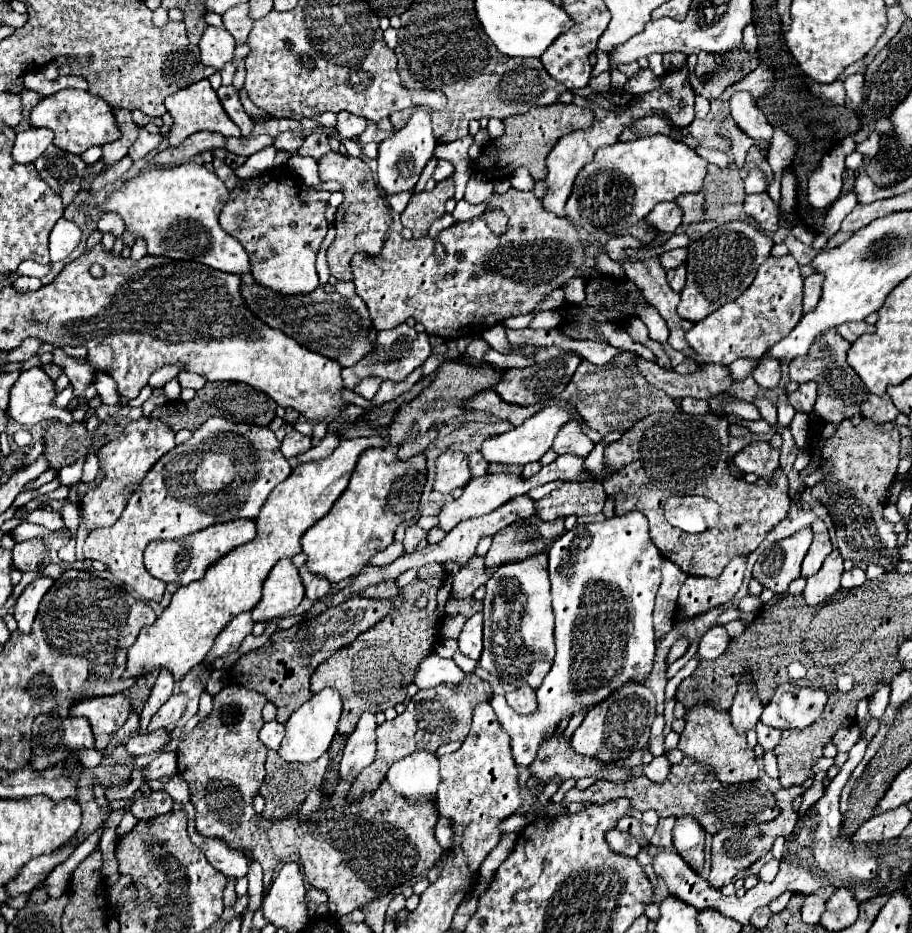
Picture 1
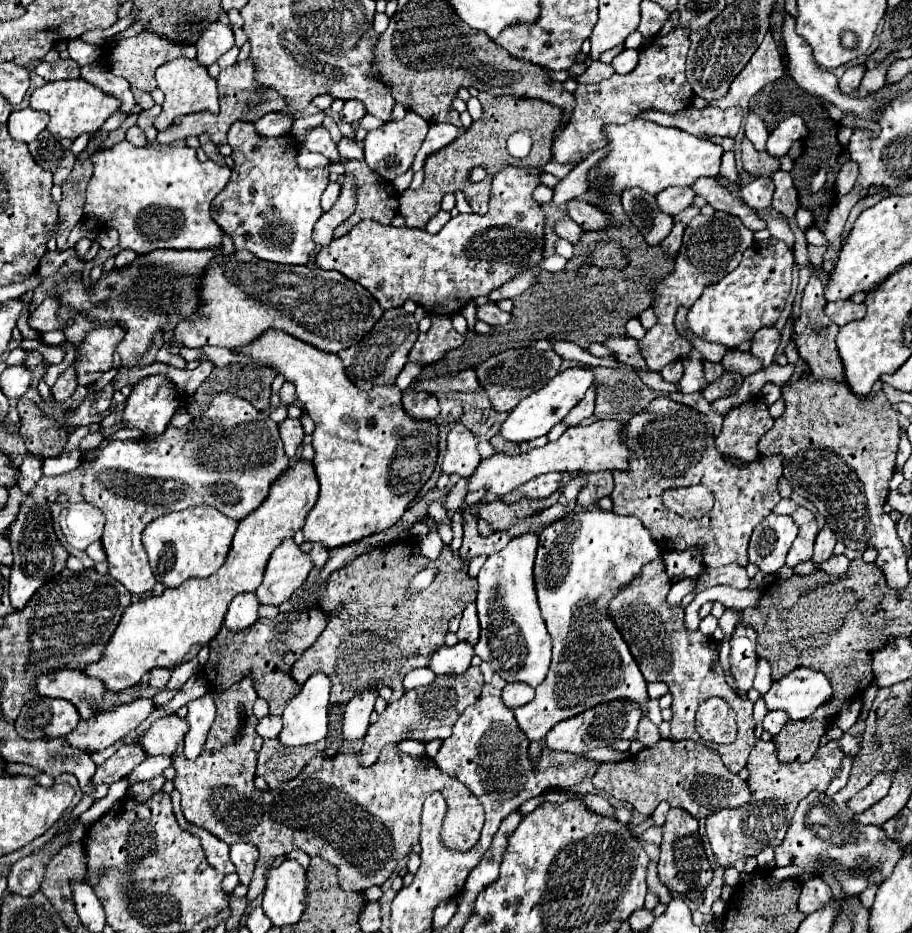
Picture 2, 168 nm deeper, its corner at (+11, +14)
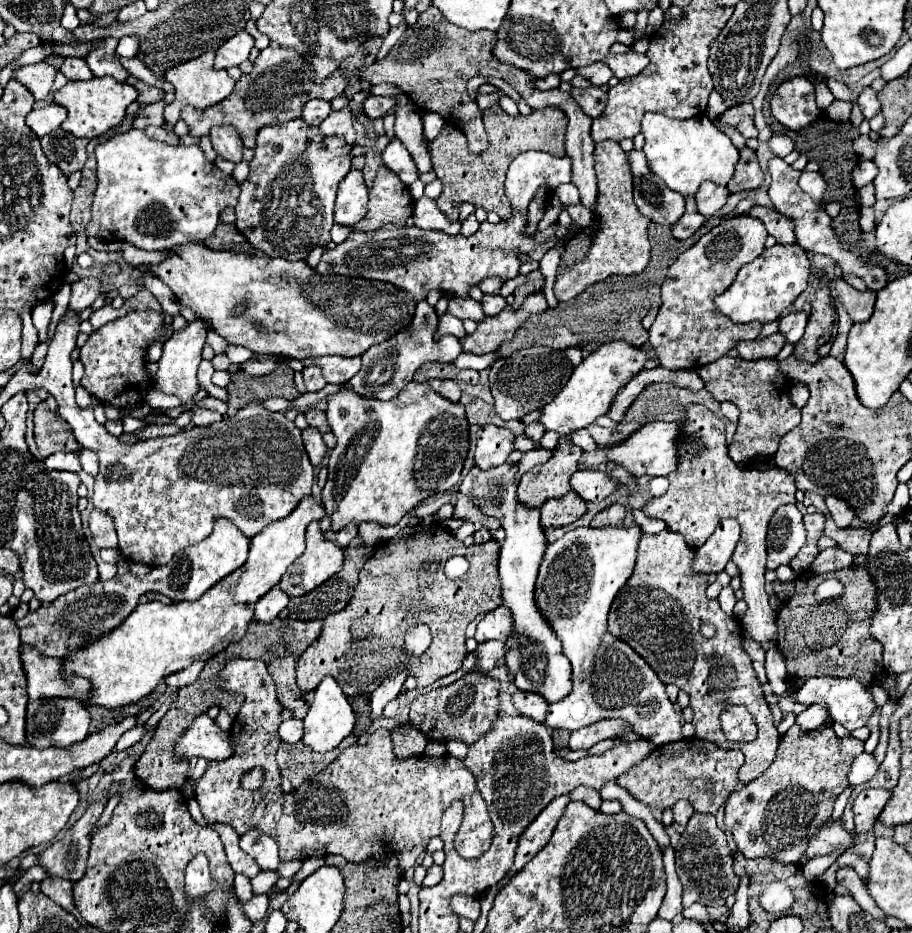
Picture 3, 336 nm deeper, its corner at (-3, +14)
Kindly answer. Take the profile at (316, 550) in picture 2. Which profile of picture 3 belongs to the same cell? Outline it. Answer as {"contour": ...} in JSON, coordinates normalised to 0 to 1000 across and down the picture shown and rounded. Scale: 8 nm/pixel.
{"contour":[[[384,562],[384,564],[375,566],[373,570],[368,570],[366,583],[371,583],[373,587],[382,587],[382,583],[384,583],[384,581],[390,577],[390,572],[393,572],[393,566],[390,566],[388,562]]]}

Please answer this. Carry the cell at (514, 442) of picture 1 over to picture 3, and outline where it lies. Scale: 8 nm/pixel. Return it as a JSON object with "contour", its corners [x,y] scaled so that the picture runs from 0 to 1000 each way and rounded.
{"contour":[[[684,367],[664,369],[662,373],[645,379],[636,388],[636,392],[629,394],[623,412],[607,424],[607,429],[592,437],[592,454],[596,457],[596,461],[607,461],[616,467],[625,465],[627,461],[647,457],[656,446],[662,446],[667,442],[673,422],[706,394],[708,386],[711,382],[706,375]]]}

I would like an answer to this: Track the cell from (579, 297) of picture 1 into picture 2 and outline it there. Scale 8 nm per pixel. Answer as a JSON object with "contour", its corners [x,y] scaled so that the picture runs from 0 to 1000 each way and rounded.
{"contour":[[[607,272],[605,274],[598,275],[591,286],[602,292],[612,292],[618,288],[621,281],[622,279],[618,275]]]}

